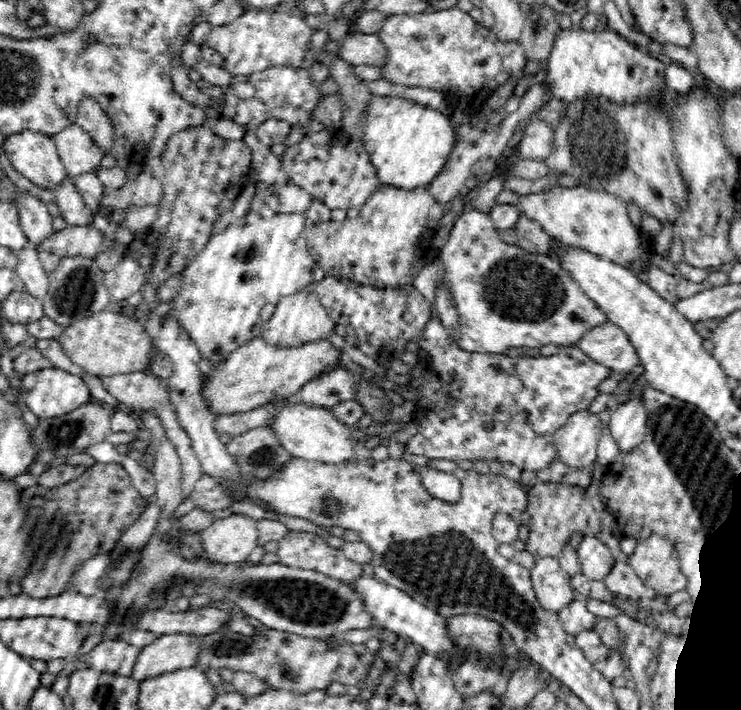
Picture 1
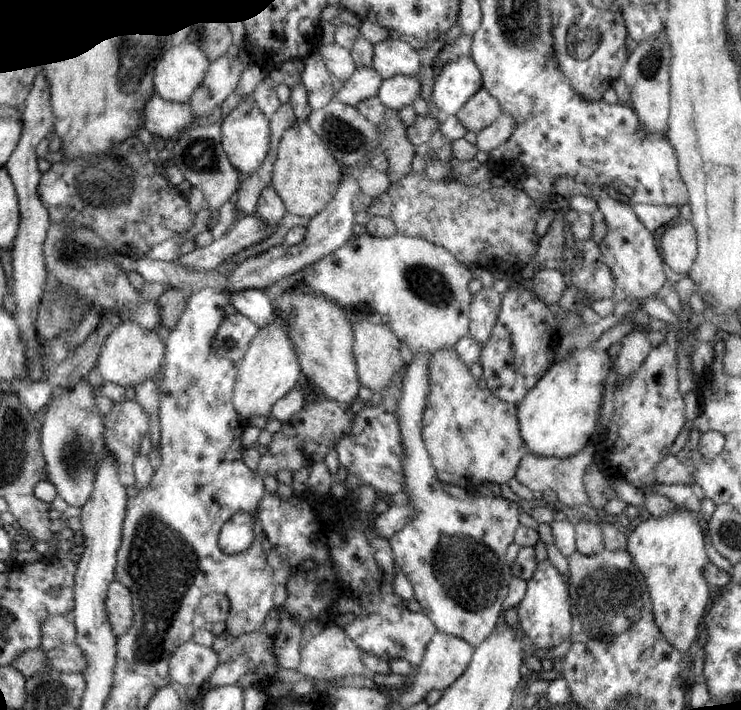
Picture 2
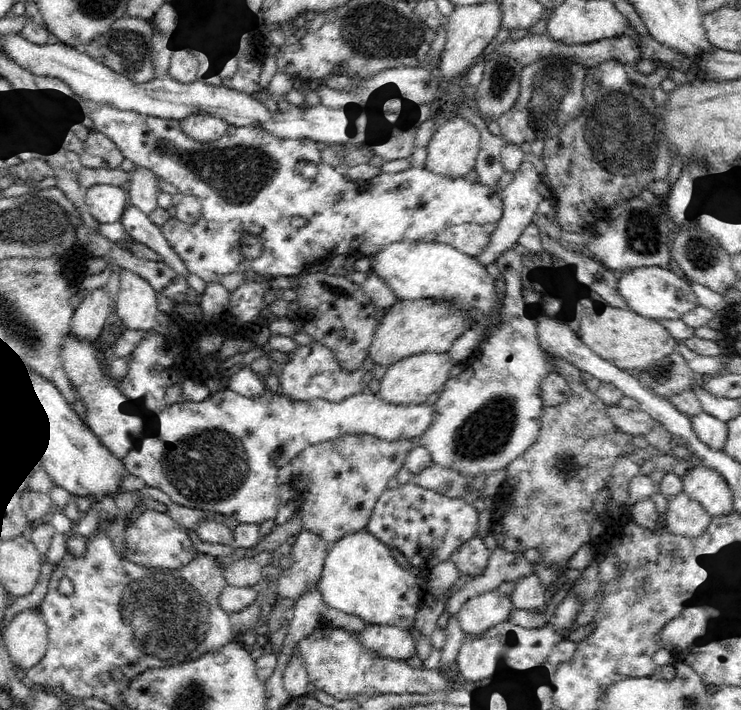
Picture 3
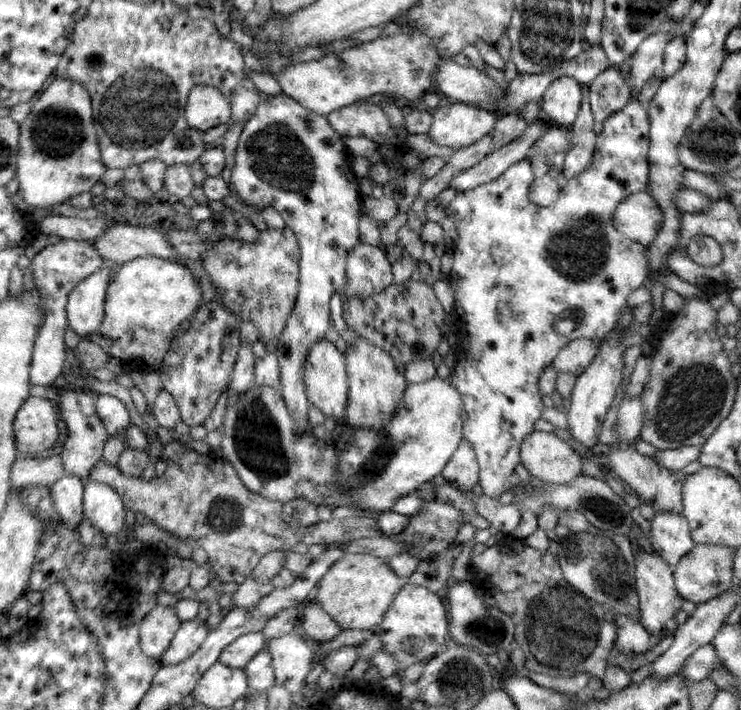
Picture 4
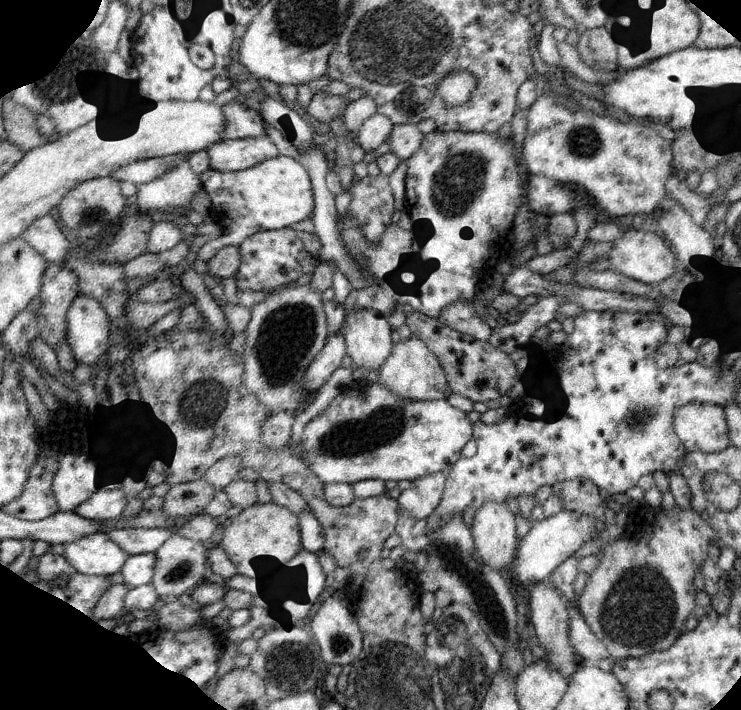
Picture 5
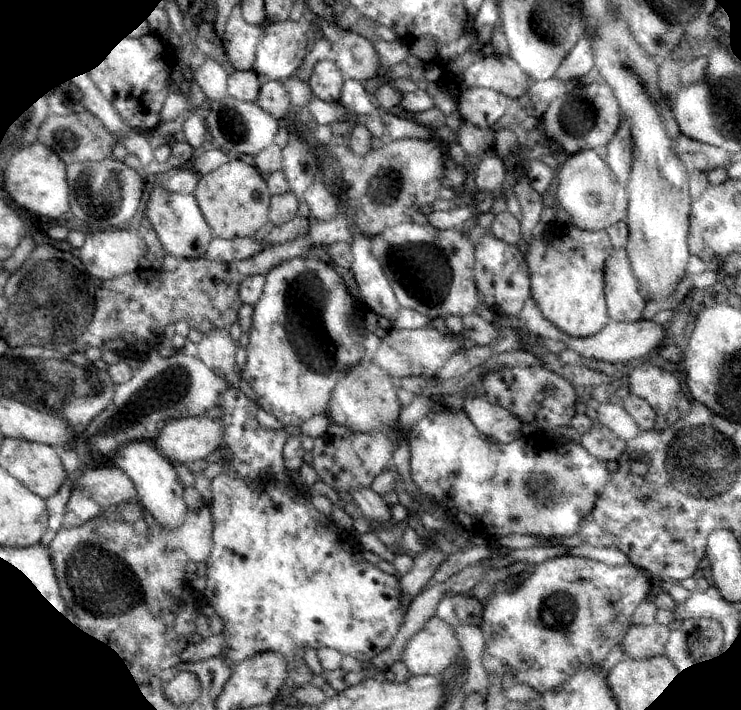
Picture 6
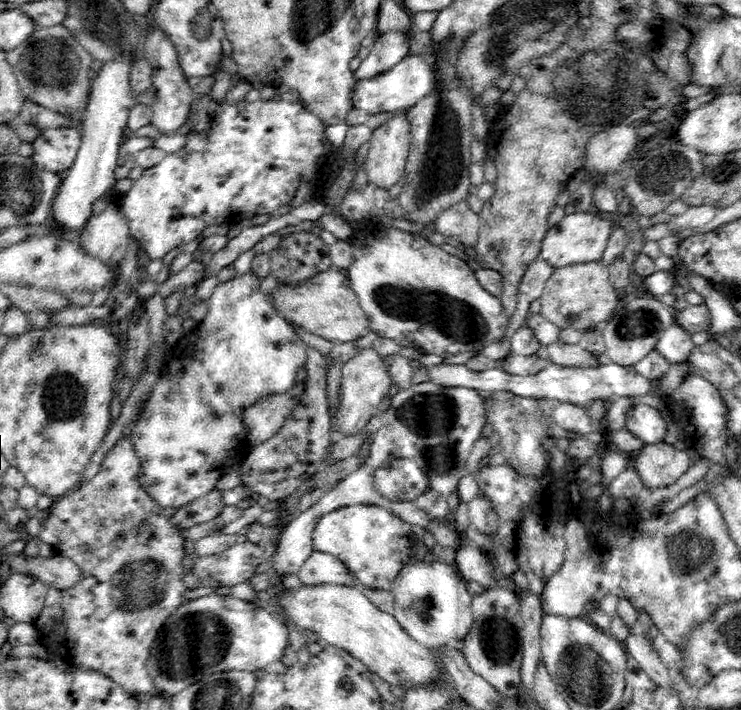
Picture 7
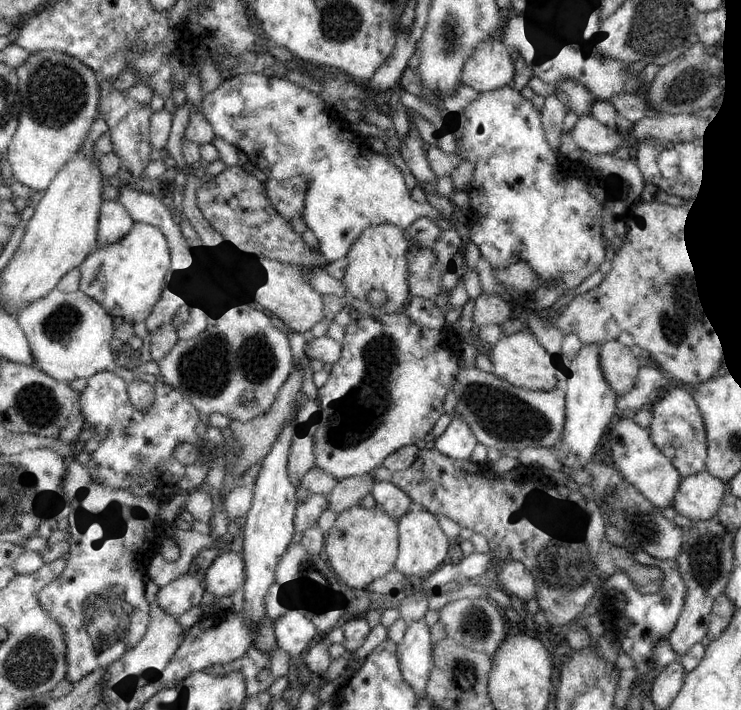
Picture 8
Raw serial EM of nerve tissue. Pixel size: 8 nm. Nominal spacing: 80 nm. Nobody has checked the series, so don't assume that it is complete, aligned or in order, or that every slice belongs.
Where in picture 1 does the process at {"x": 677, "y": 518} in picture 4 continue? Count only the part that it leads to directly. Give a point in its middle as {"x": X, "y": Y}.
{"x": 112, "y": 656}

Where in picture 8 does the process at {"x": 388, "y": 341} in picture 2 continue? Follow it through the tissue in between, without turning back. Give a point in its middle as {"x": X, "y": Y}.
{"x": 280, "y": 289}

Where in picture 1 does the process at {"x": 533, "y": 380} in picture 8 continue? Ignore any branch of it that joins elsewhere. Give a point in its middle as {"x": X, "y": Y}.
{"x": 230, "y": 539}

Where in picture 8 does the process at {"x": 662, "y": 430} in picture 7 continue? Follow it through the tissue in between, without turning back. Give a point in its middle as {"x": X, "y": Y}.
{"x": 228, "y": 575}

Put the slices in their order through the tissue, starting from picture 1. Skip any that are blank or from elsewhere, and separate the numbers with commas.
1, 2, 3, 4, 5, 6, 7, 8

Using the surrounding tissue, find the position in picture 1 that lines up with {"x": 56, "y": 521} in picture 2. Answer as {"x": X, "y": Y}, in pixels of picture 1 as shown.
{"x": 370, "y": 646}

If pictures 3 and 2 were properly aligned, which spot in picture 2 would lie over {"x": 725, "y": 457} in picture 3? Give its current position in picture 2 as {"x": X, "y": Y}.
{"x": 421, "y": 79}

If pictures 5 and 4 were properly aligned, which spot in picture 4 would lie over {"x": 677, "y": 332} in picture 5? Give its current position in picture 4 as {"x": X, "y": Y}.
{"x": 539, "y": 165}

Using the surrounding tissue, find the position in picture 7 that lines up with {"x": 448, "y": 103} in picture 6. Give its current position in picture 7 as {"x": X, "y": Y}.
{"x": 569, "y": 526}

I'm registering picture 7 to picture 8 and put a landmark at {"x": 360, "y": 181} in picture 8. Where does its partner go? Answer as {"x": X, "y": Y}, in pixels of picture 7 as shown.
{"x": 227, "y": 334}

